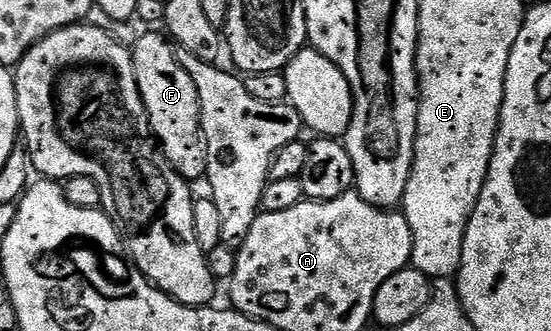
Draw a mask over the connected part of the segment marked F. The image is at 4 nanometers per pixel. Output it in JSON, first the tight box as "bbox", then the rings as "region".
{"bbox":[132,31,206,181],"region":[[[143,31],[132,51],[140,98],[144,98],[158,147],[167,162],[186,181],[201,181],[206,175],[206,141],[202,138],[202,111],[196,94],[196,82],[192,82],[188,70],[180,66],[175,45],[161,31]]]}

